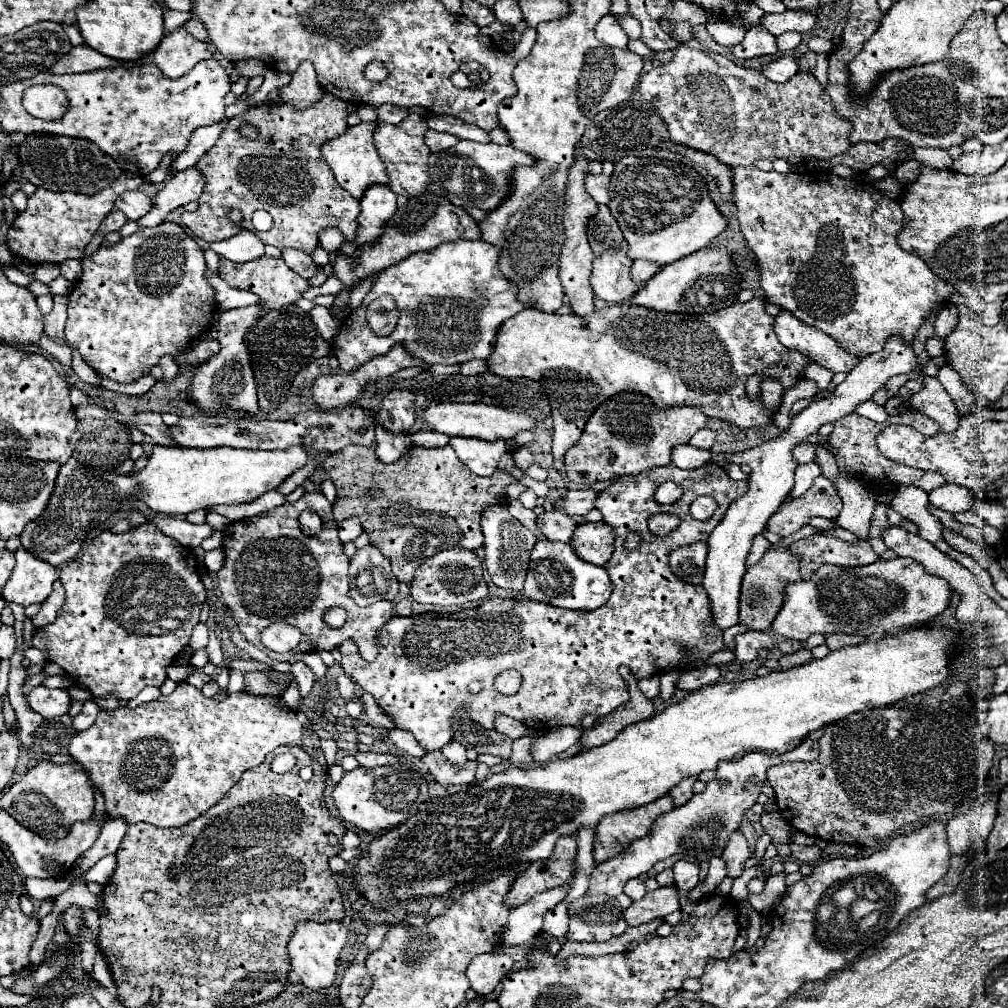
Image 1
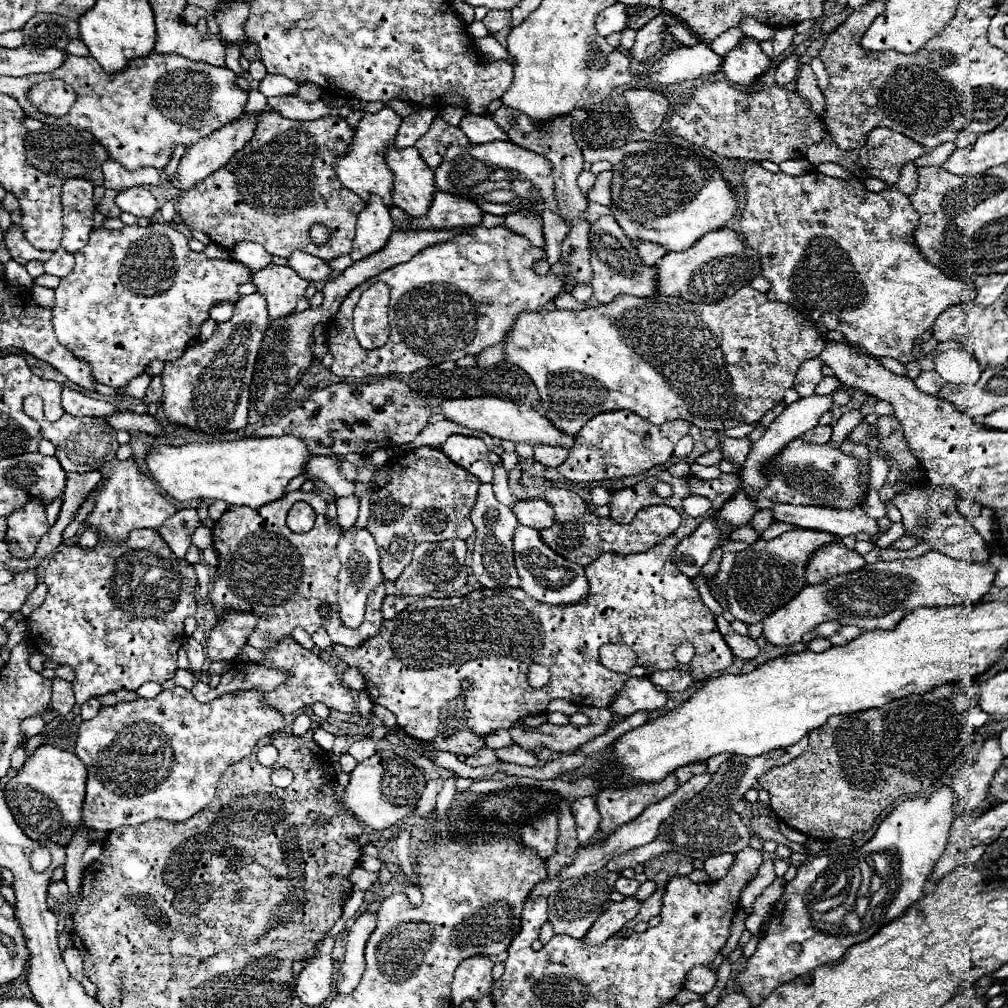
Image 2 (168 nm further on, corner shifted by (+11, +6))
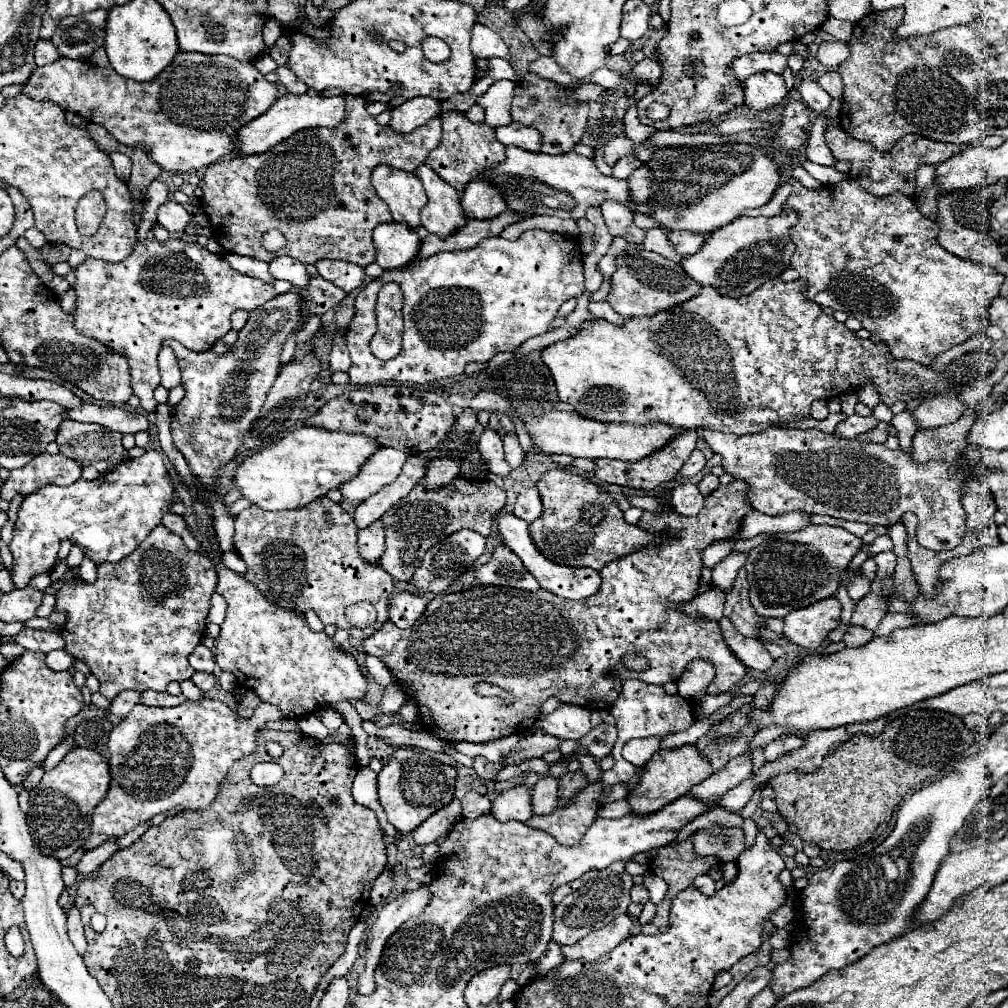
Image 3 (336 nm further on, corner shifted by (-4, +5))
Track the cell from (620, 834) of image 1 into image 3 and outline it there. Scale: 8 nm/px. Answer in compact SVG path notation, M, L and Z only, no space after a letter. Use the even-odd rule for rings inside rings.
M685 744L675 750L657 750L653 754L653 758L645 764L641 782L631 792L627 802L631 804L633 814L641 814L641 816L653 814L653 812L661 810L663 806L671 804L673 800L677 800L679 796L687 794L695 784L703 782L711 774L713 774L711 764L707 764L707 760L703 760L703 756L699 756L699 750L693 744Z

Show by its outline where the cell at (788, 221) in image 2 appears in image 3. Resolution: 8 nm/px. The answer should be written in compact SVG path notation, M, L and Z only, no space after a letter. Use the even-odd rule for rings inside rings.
M791 178L793 184L793 192L787 198L787 202L783 204L783 208L787 210L797 210L799 212L799 224L795 228L791 228L791 240L797 246L793 256L791 256L791 268L799 270L801 278L805 278L809 282L809 290L807 290L807 298L817 302L823 308L833 308L833 310L843 310L849 316L857 318L865 330L869 330L873 336L877 336L881 342L885 342L893 354L893 358L907 358L907 360L915 360L919 364L931 364L939 354L943 354L945 350L963 344L965 340L969 340L975 332L985 330L989 326L987 320L987 308L991 306L991 302L999 296L999 290L1005 282L1005 276L995 272L995 268L985 268L985 266L977 266L975 262L967 262L961 258L955 258L953 254L949 254L947 250L943 250L937 242L937 224L927 220L915 206L911 196L905 194L891 194L891 196L883 196L877 198L873 194L869 194L867 190L859 188L857 180L843 180L835 186L825 186L821 190L807 190L805 186L801 186L795 178Z

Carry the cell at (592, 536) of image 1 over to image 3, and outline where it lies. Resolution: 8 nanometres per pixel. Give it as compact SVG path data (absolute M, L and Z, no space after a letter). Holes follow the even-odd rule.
M555 468L539 478L537 490L543 502L543 516L529 524L531 540L555 564L601 570L611 560L623 558L657 540L655 534L627 524L617 502L585 476Z

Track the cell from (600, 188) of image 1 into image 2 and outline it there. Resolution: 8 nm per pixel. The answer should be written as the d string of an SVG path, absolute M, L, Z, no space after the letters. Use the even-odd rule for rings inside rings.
M610 171L598 173L594 187L588 189L588 199L598 205L610 205L610 179L612 179Z

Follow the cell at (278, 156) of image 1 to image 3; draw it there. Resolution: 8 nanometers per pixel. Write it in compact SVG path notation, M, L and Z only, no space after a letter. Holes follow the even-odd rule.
M345 94L345 102L347 120L337 128L301 130L263 154L221 160L207 166L201 178L201 208L205 210L213 236L223 246L223 250L263 262L271 262L279 256L291 256L303 264L317 264L319 260L327 258L345 260L359 266L375 262L375 246L371 240L373 228L377 224L391 222L393 218L387 204L377 196L371 184L371 172L379 164L415 172L415 168L419 168L419 164L423 164L429 152L439 144L441 120L433 118L409 134L399 134L391 126L379 126L375 118L369 116L363 96ZM269 228L279 228L285 234L287 244L279 252L267 252L261 246L261 236Z

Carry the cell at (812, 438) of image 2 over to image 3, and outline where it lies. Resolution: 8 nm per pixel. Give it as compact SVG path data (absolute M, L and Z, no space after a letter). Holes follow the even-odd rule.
M853 414L853 416L849 416L847 420L843 420L843 422L837 426L835 436L841 436L841 438L855 438L855 436L861 434L861 432L869 432L869 430L877 428L877 424L879 424L879 420L877 420L875 416L863 418L863 416Z

